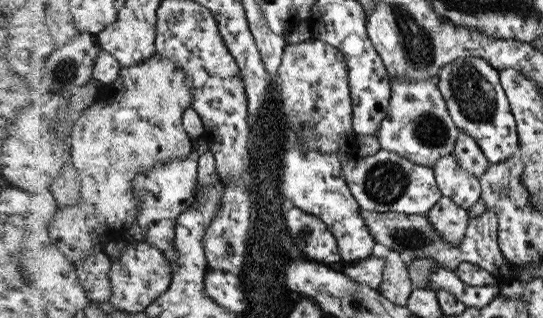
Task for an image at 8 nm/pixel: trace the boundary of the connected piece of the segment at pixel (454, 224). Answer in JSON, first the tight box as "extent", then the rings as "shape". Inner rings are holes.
{"extent":[427,197,470,245],"shape":[[[443,197],[427,215],[429,222],[435,226],[437,234],[444,241],[448,241],[451,245],[460,245],[470,224],[467,210]]]}

